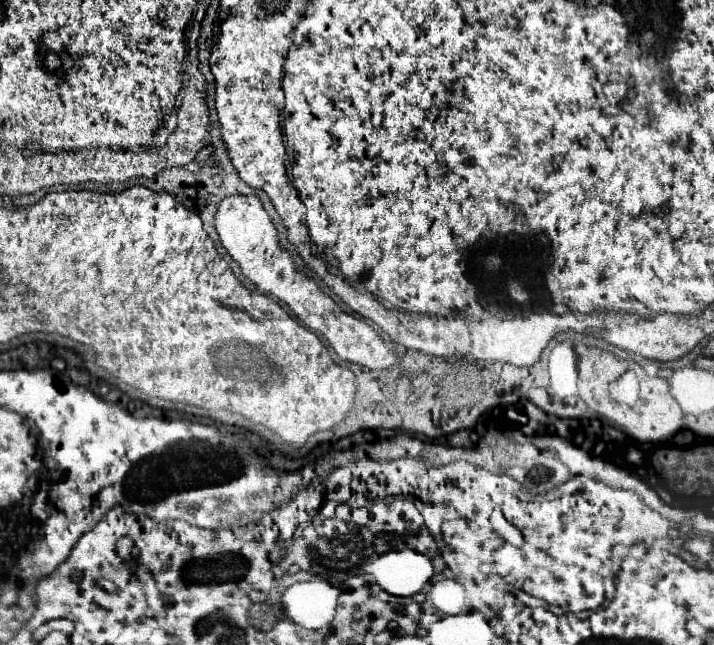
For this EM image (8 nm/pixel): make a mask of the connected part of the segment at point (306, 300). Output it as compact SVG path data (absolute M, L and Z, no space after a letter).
M235 195L223 199L215 215L215 229L231 259L239 263L243 275L251 279L261 291L267 291L285 301L289 309L299 317L299 321L311 331L323 335L343 361L365 365L369 369L387 369L397 365L397 357L393 355L391 345L385 343L371 325L341 311L335 301L327 293L323 293L321 287L317 287L313 279L293 267L293 259L281 249L277 229L273 227L257 197Z

